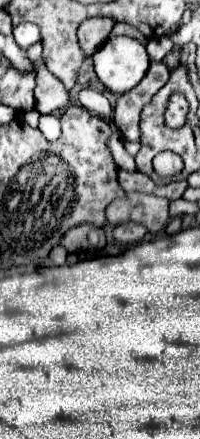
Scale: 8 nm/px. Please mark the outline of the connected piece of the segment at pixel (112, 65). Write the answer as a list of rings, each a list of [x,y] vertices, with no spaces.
[[[110,37],[92,59],[98,79],[114,95],[122,95],[136,87],[150,65],[146,45],[130,37]]]

